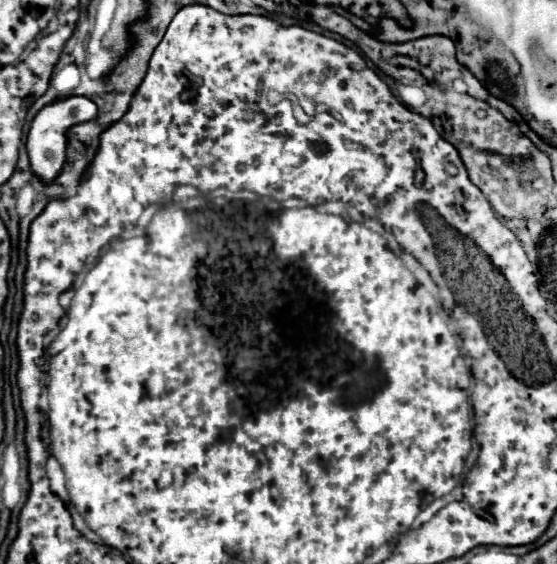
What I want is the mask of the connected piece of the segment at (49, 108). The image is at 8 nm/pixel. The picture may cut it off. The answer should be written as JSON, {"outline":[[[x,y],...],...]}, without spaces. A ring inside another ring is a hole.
{"outline":[[[69,96],[65,100],[57,100],[43,107],[33,119],[29,130],[29,138],[27,138],[27,154],[29,154],[33,176],[37,176],[43,184],[53,184],[59,178],[59,174],[65,166],[67,130],[71,126],[65,126],[65,123],[85,122],[85,120],[93,120],[95,116],[97,116],[97,106],[85,96]]]}

